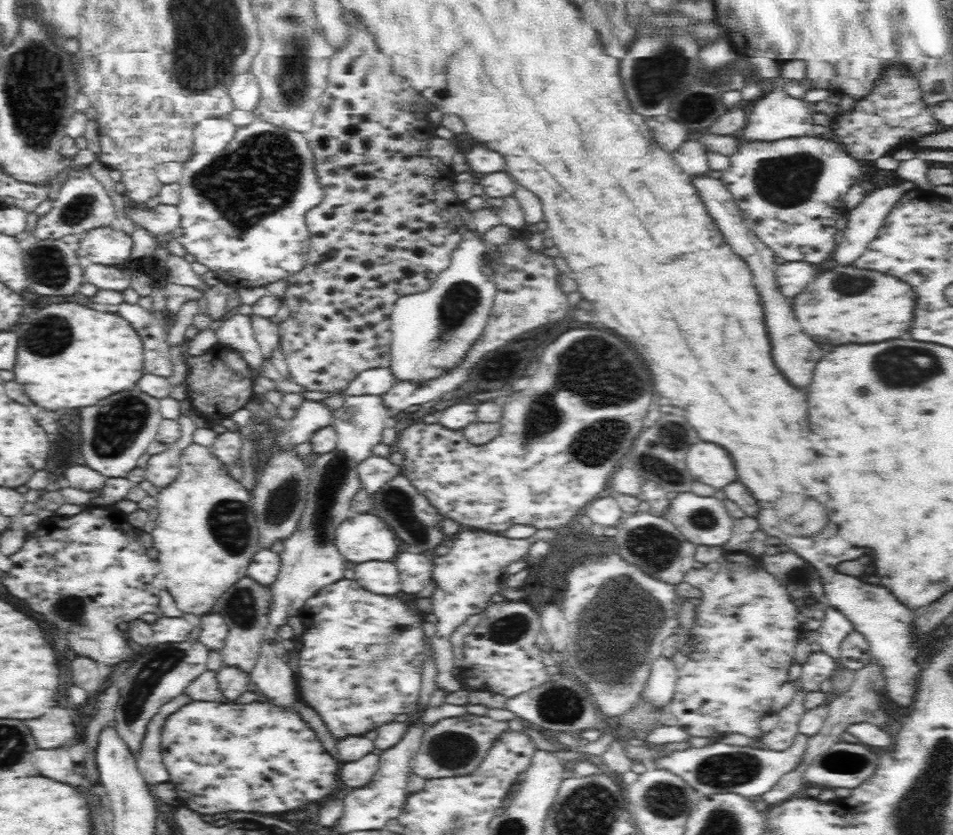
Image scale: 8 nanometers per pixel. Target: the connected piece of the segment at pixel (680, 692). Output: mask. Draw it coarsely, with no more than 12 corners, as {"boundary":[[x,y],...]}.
{"boundary":[[753,556],[684,572],[704,596],[670,712],[760,737],[798,608]]}

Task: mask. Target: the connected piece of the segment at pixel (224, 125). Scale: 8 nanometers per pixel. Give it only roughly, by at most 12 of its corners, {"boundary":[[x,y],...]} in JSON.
{"boundary":[[202,120],[194,148],[220,152],[234,136],[230,120]]}

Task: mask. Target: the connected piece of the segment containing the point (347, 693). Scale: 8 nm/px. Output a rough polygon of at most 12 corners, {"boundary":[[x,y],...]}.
{"boundary":[[344,578],[306,600],[298,682],[334,736],[416,708],[424,636]]}

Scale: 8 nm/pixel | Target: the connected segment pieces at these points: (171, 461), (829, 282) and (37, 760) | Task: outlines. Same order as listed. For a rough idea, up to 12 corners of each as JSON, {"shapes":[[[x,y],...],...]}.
{"shapes":[[[178,418],[181,437],[150,455],[144,474],[155,486],[174,480],[179,453],[191,443],[195,423]],[[838,266],[792,304],[826,344],[906,336],[916,290]],[[32,750],[40,776],[64,782],[76,766],[68,750]]]}

